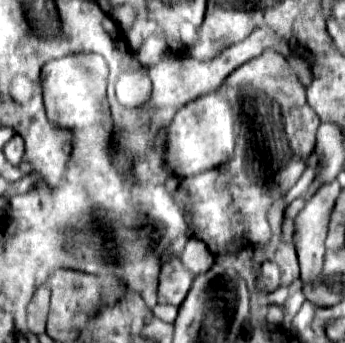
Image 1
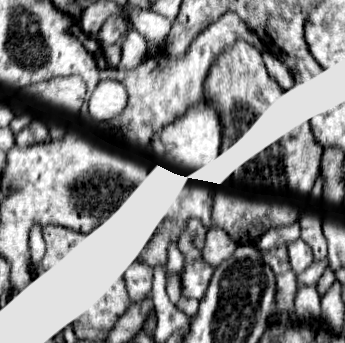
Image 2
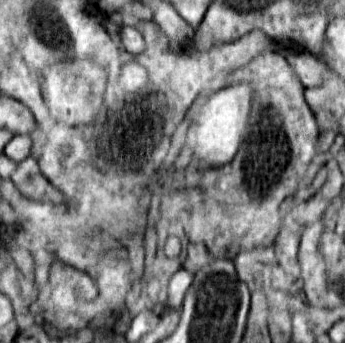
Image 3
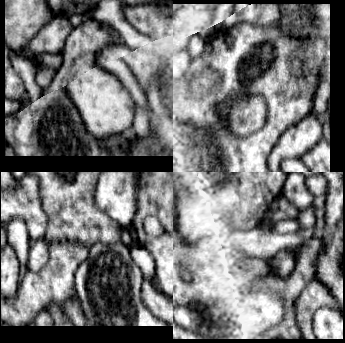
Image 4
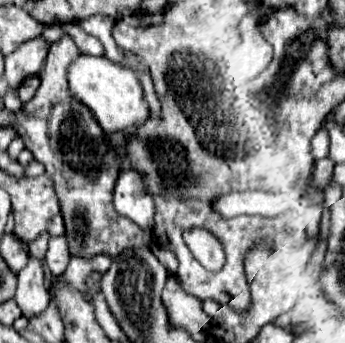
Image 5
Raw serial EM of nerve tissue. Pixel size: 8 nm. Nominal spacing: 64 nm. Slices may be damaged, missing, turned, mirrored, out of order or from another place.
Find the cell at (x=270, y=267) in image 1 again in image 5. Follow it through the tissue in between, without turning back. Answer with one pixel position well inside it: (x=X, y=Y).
(x=57, y=257)

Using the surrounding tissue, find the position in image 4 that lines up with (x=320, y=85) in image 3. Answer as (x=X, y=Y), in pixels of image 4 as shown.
(x=46, y=50)

